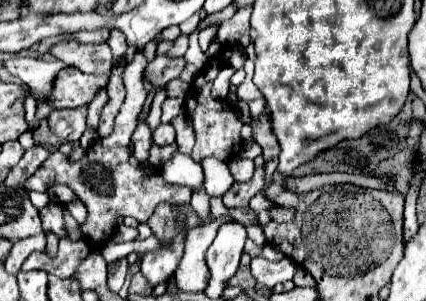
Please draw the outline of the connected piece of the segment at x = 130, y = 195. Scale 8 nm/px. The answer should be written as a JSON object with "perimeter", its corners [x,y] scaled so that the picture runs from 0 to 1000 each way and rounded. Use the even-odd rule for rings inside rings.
{"perimeter":[[[322,166],[312,179],[312,193],[293,213],[289,279],[298,299],[298,326],[270,392],[270,432],[261,452],[228,458],[218,472],[218,485],[204,498],[204,512],[195,518],[195,532],[185,532],[185,538],[162,538],[153,512],[124,505],[96,545],[96,558],[73,591],[63,591],[54,605],[54,625],[68,638],[73,631],[106,638],[110,611],[120,611],[120,605],[143,605],[143,611],[162,618],[204,684],[204,731],[185,757],[190,757],[197,791],[204,777],[204,797],[214,817],[246,811],[265,784],[275,724],[312,718],[326,738],[345,738],[350,718],[364,704],[369,678],[392,671],[406,684],[430,684],[448,664],[448,645],[453,645],[448,625],[387,605],[373,558],[364,558],[364,551],[336,558],[336,551],[303,545],[303,445],[312,445],[312,432],[322,419],[322,385],[331,379],[340,326],[345,326],[345,299],[331,266],[331,239],[340,233],[340,213],[345,213],[345,199],[340,199],[336,166]]]}

